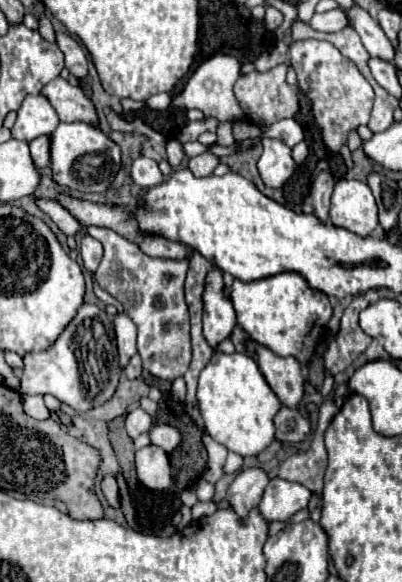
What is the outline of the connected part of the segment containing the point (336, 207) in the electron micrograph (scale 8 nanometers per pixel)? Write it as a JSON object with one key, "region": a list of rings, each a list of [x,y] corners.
{"region":[[[338,179],[332,193],[330,223],[356,235],[372,235],[378,227],[378,205],[370,187],[356,179]]]}

